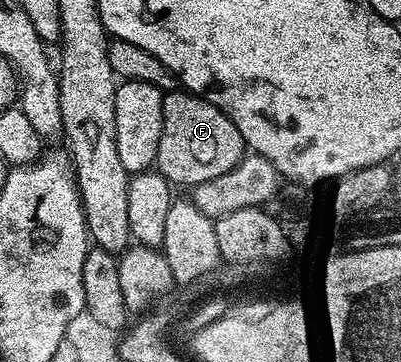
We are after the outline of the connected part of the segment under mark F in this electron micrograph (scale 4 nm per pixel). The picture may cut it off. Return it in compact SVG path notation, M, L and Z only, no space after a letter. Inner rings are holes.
M181 88L165 94L163 136L159 136L155 170L174 187L192 188L203 180L215 180L215 176L223 176L223 172L235 168L246 154L239 128L215 104Z

